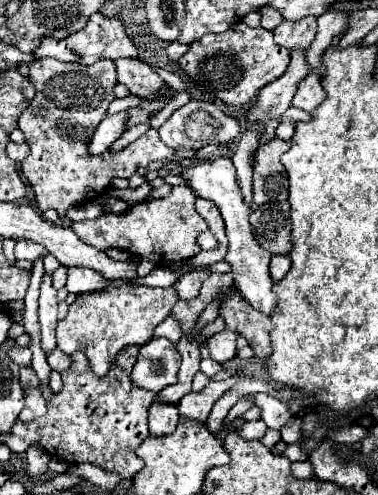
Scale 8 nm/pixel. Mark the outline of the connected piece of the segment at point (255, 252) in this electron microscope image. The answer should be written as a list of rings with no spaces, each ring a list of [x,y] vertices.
[[[217,157],[213,161],[195,163],[193,167],[189,167],[189,169],[183,171],[183,177],[187,179],[189,187],[199,197],[213,201],[219,207],[219,211],[221,211],[221,215],[225,219],[225,229],[227,229],[227,239],[229,239],[229,251],[227,251],[225,261],[233,267],[233,273],[231,275],[235,279],[235,285],[237,285],[237,289],[241,291],[241,295],[245,297],[245,301],[253,309],[269,315],[271,309],[277,303],[277,297],[271,291],[273,281],[269,277],[269,259],[271,259],[271,253],[265,251],[265,249],[261,249],[257,245],[257,241],[253,239],[251,225],[249,225],[251,209],[243,205],[243,197],[241,197],[241,191],[239,191],[237,181],[235,181],[235,167],[233,167],[231,159]]]

